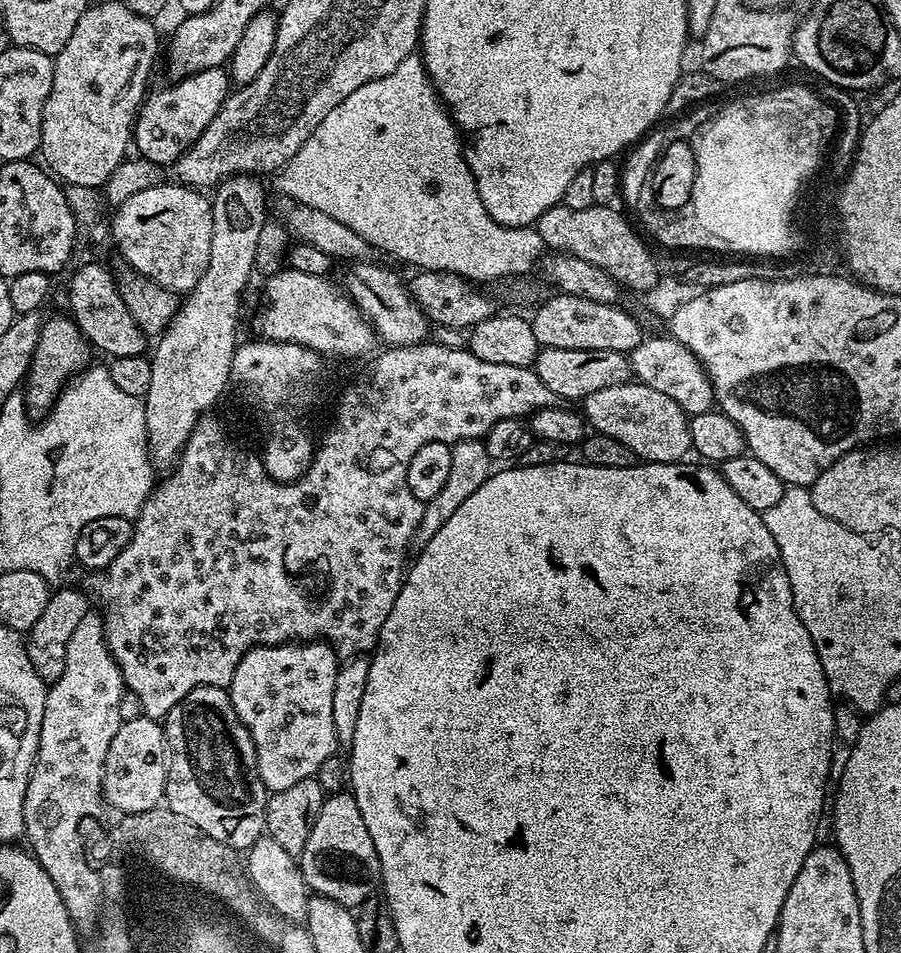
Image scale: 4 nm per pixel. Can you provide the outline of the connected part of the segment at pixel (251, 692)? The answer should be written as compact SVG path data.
M289 642L262 644L252 648L238 662L234 678L229 682L228 697L240 721L250 730L256 747L258 774L269 793L281 792L297 782L315 777L318 766L326 758L337 755L338 745L334 730L334 678L338 667L336 649L327 642Z

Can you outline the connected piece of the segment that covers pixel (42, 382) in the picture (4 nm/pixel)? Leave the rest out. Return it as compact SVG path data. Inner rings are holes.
M56 316L53 320L45 319L40 327L32 364L28 367L28 389L23 389L22 395L29 413L36 418L43 418L52 411L56 399L60 397L69 381L81 371L80 363L87 358L88 352L90 353L90 345L80 332L80 327L76 325L75 320L64 316Z

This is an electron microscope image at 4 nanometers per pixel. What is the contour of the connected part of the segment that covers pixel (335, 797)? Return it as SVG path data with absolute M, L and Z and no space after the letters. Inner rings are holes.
M348 790L331 793L325 799L298 859L304 881L315 895L330 898L349 910L359 909L362 902L377 895L382 884L374 838L370 838L370 830L362 822L362 810Z

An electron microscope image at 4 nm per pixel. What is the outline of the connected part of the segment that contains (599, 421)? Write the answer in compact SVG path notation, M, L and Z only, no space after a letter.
M629 380L588 395L582 400L582 406L585 421L593 431L617 438L645 463L679 463L691 453L689 417L674 398L667 397L660 390Z

